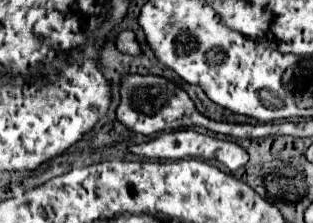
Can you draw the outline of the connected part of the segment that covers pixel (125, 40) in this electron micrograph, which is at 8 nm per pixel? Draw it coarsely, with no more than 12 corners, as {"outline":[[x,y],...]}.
{"outline":[[133,32],[117,36],[117,48],[127,54],[137,54],[139,44]]}

